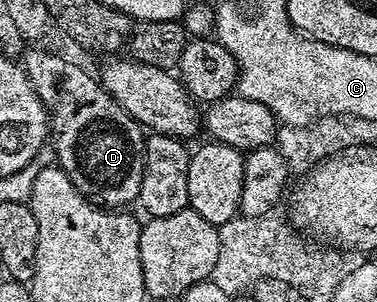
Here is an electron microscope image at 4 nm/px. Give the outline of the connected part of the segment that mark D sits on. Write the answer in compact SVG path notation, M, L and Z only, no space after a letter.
M31 47L24 51L21 64L39 101L49 110L49 140L52 145L55 143L53 156L69 182L100 208L119 210L130 200L138 201L145 143L141 125L81 65L55 52Z

